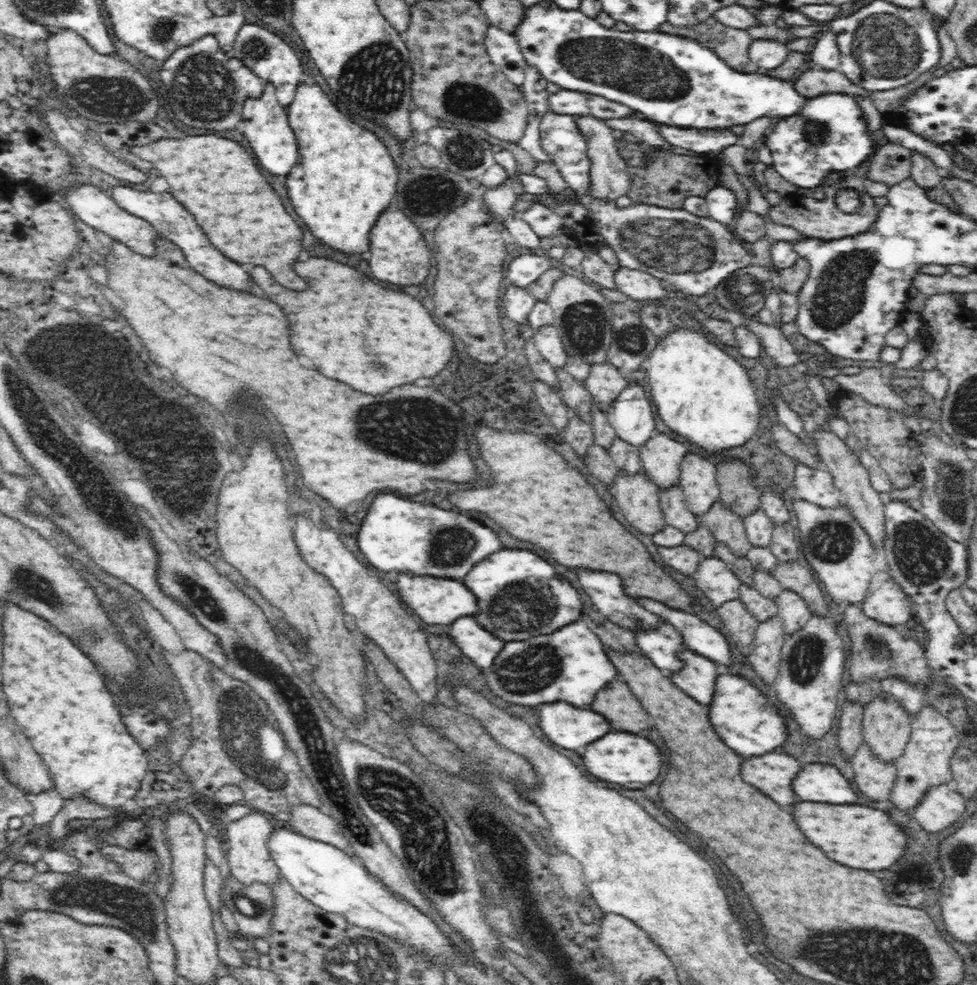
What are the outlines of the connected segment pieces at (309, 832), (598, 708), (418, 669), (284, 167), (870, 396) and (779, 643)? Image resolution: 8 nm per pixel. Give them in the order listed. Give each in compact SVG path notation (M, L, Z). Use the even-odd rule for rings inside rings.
M298 804L290 810L291 820L286 825L294 833L307 838L322 841L338 847L342 852L356 857L354 849L340 833L337 823L333 818L315 806Z
M614 680L606 688L602 688L596 694L594 702L586 708L608 718L608 722L612 722L612 730L640 732L640 730L646 730L648 726L650 728L654 726L650 715L644 712L644 708L632 696L630 688L623 680ZM610 684L612 684L612 688L610 688Z
M295 516L296 530L293 536L305 563L309 564L318 574L323 574L336 590L342 601L346 614L354 616L356 628L377 644L382 652L398 667L406 680L410 682L415 695L422 706L431 707L431 701L437 695L436 662L426 642L426 635L414 622L414 615L405 608L401 598L392 594L376 576L362 566L356 556L346 549L334 530L324 526L316 527L310 518Z
M269 82L266 84L260 98L248 98L244 104L244 114L242 114L242 134L246 134L246 140L250 142L250 148L254 150L256 160L260 166L272 174L286 176L292 166L296 164L296 138L292 134L292 128L288 126L286 120L286 110L280 106L277 96L275 95L275 86Z
M864 367L859 374L840 374L831 379L838 382L842 389L859 394L870 404L898 412L913 410L918 413L919 409L910 407L904 398L892 391L889 382L882 378L880 368Z
M778 616L761 622L756 629L747 659L765 683L774 684L778 677L781 650L786 637Z

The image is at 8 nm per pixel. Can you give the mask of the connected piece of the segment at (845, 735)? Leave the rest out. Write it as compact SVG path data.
M848 701L841 706L840 727L838 731L838 743L842 754L850 758L863 743L863 712L865 706L862 703Z

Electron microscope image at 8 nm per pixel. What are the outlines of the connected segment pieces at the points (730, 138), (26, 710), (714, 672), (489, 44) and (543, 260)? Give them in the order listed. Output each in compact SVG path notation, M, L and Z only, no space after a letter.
M658 124L660 136L671 144L700 154L720 152L731 144L739 144L739 138L730 129L679 129Z
M4 601L2 686L12 718L42 756L64 799L86 797L103 808L130 809L148 757L129 734L94 662L36 614Z
M686 648L680 652L682 666L676 674L668 674L670 681L698 703L706 706L712 704L714 684L721 669L715 662Z
M491 24L483 45L491 62L510 82L518 86L524 82L527 62L513 33Z
M526 253L515 257L505 272L506 284L526 288L550 269L549 257Z

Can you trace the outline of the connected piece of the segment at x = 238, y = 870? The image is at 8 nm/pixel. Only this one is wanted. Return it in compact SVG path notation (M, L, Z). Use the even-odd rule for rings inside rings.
M254 809L250 814L236 820L236 822L225 822L224 826L228 831L228 840L225 843L228 846L226 858L230 873L234 875L234 880L240 881L242 885L247 887L255 882L269 885L278 882L278 879L282 877L268 847L270 834L273 833L275 825L272 817Z

